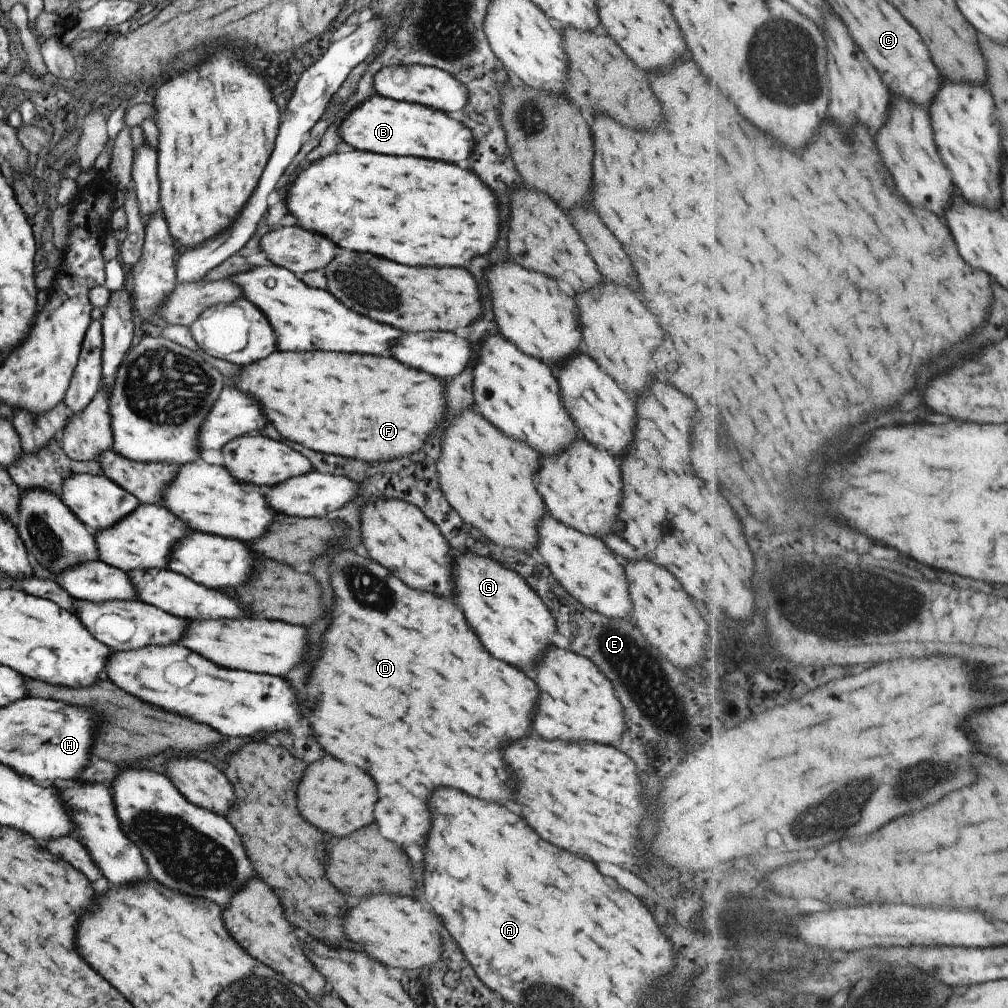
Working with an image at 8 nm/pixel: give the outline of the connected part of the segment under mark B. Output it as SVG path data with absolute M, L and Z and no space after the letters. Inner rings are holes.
M380 95L366 98L363 104L348 112L338 128L338 134L356 150L394 156L410 155L454 164L468 160L476 148L470 128L445 112Z

